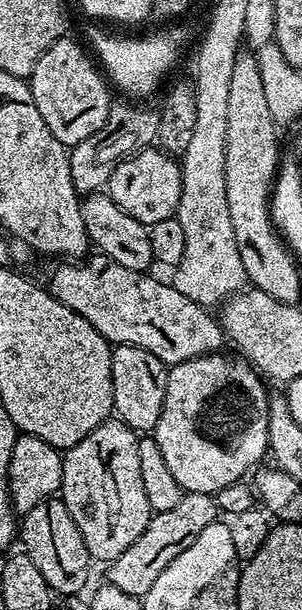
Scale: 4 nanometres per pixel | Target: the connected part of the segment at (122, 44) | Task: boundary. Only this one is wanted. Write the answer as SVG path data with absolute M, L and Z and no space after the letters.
M187 21L181 23L168 23L168 26L154 29L142 35L122 35L114 33L113 28L104 26L100 23L89 24L90 27L85 31L85 42L93 58L99 63L101 70L109 79L109 82L117 87L132 99L146 99L152 94L163 81L164 77L179 63L184 53L197 42L198 32L191 27Z

